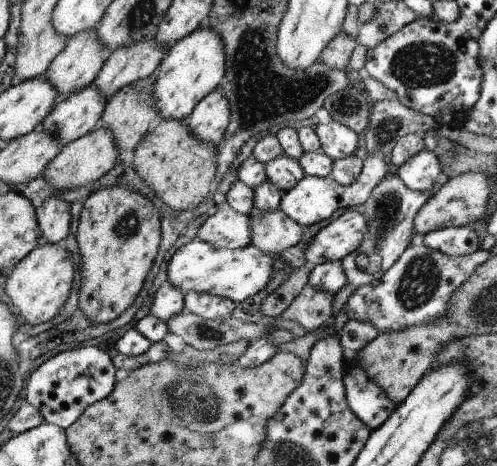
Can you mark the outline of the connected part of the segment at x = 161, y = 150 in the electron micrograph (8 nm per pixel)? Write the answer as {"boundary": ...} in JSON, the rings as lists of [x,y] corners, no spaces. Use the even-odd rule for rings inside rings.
{"boundary":[[[162,120],[151,127],[131,152],[132,168],[170,211],[196,208],[214,180],[216,146],[197,141],[183,121]]]}

